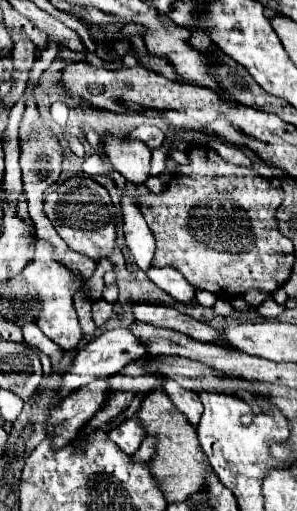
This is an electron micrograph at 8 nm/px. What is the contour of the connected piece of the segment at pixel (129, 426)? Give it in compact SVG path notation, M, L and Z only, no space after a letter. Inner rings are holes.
M128 418L124 420L122 424L118 424L114 430L108 432L110 440L114 440L124 452L136 452L146 436L146 428L142 426L140 420L134 420L134 418Z

